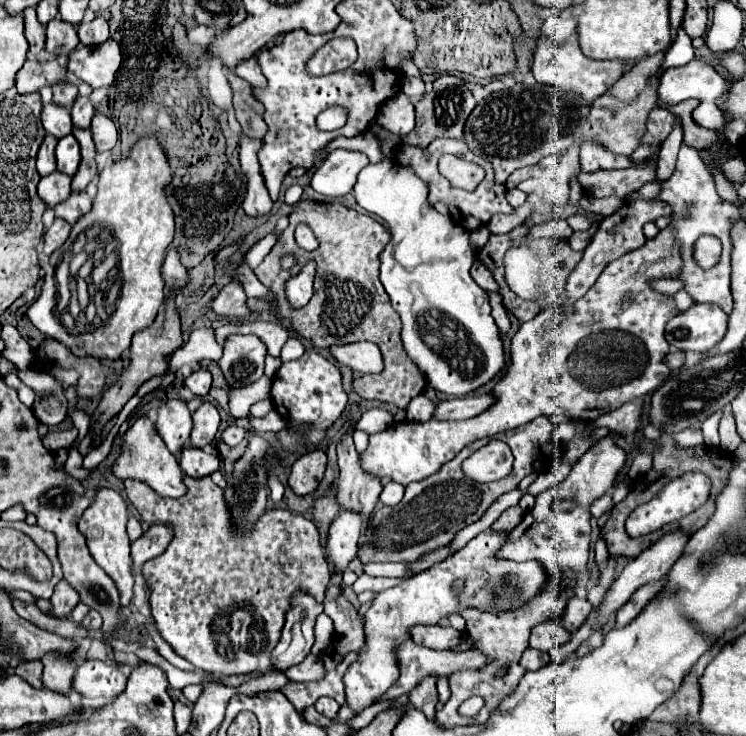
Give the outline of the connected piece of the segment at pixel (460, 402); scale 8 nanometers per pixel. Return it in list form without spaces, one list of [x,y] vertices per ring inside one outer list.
[[[494,393],[488,395],[476,395],[476,397],[460,397],[438,403],[438,411],[434,419],[470,419],[486,409],[490,409],[496,403]]]

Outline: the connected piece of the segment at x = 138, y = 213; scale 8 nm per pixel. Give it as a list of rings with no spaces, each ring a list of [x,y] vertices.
[[[144,135],[128,153],[126,159],[110,163],[98,175],[98,193],[94,197],[92,209],[78,219],[72,227],[70,239],[50,257],[50,265],[56,267],[62,259],[60,255],[72,247],[74,239],[88,229],[90,225],[104,225],[110,227],[116,239],[114,253],[118,255],[116,261],[116,275],[112,275],[112,285],[116,287],[116,299],[102,303],[102,317],[98,317],[96,327],[92,333],[78,333],[74,335],[68,331],[60,319],[54,315],[54,307],[58,303],[58,289],[54,273],[46,273],[40,297],[28,307],[28,319],[48,337],[64,343],[74,355],[78,357],[96,357],[96,359],[118,359],[124,349],[130,347],[132,335],[140,329],[146,329],[154,315],[160,311],[166,285],[162,277],[162,263],[164,251],[172,243],[174,237],[174,211],[166,199],[166,187],[172,181],[170,163],[166,157],[164,147],[158,143],[154,135]]]

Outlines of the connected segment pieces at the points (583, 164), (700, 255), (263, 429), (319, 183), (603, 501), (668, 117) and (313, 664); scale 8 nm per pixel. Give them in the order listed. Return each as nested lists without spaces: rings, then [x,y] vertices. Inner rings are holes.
[[[584,143],[580,147],[580,171],[598,171],[598,169],[628,169],[632,167],[630,157],[610,155],[604,147],[596,143]]]
[[[702,237],[702,239],[696,243],[694,259],[698,261],[700,267],[710,269],[710,267],[720,259],[720,241],[714,241],[712,237]],[[716,247],[718,247],[718,251],[716,251]]]
[[[272,409],[264,417],[248,415],[248,421],[250,421],[250,435],[256,435],[256,433],[278,433],[286,425],[286,421],[278,415],[276,409]]]
[[[334,149],[312,175],[310,187],[324,197],[342,197],[352,191],[358,173],[368,165],[368,157],[360,151]]]
[[[602,495],[600,499],[596,499],[596,501],[590,505],[590,515],[599,518],[610,505],[612,505],[612,497],[610,497],[610,495]]]
[[[666,109],[650,111],[648,123],[646,123],[646,135],[642,137],[642,143],[660,145],[668,137],[668,133],[674,129],[676,123],[680,123],[680,119]]]
[[[308,655],[300,665],[284,671],[290,681],[314,681],[318,679],[318,673],[322,673],[322,663],[318,663],[316,655]]]

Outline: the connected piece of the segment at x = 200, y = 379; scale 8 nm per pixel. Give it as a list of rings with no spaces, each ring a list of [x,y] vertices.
[[[198,369],[194,371],[186,381],[184,385],[196,395],[196,397],[206,397],[208,391],[210,391],[210,385],[212,385],[212,375],[208,369]]]

